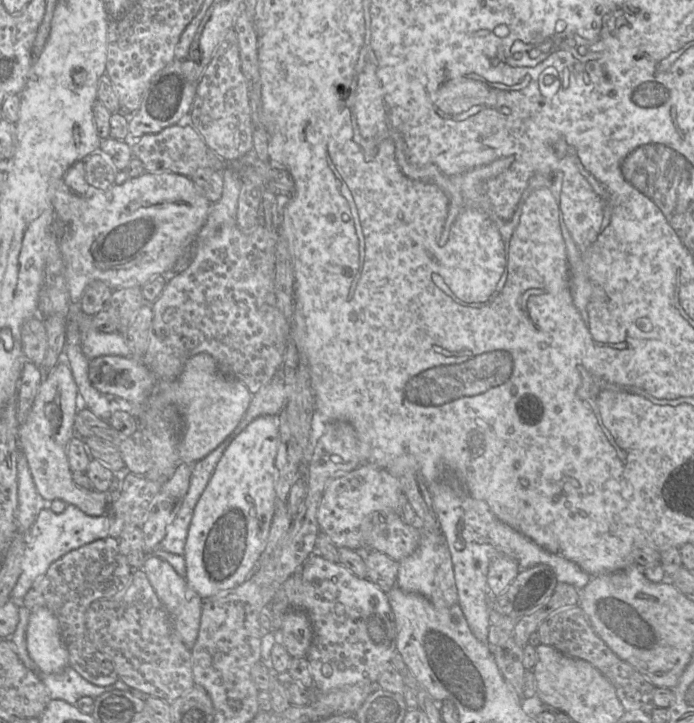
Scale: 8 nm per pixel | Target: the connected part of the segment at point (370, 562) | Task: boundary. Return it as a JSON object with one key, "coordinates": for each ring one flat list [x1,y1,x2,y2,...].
{"coordinates":[[366,550,361,552,366,566,366,578,383,592,389,592,397,583,399,562,384,553]]}

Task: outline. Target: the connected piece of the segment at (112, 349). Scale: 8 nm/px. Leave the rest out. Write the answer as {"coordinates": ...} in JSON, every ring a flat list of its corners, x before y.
{"coordinates":[[70,303,70,319,78,324,82,351,88,361,105,355,130,356,130,350,123,333,104,333,93,325,92,316,85,314,79,303]]}

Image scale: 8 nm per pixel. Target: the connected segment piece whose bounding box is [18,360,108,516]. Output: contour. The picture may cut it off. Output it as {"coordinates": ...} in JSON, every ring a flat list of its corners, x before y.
{"coordinates":[[61,360,42,380,30,413,18,428,19,447,27,459,36,491,43,499,59,499,89,516,102,516,108,510,108,493,77,486,67,458,68,444,76,436,74,422,80,407,85,406,80,403,71,369,65,360]]}

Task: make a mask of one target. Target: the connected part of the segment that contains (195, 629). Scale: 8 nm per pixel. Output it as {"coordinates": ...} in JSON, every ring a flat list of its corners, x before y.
{"coordinates":[[148,555,141,569,170,615,180,639,188,649,192,650,199,633,204,600,189,587,186,579,180,576,167,561,156,555]]}

